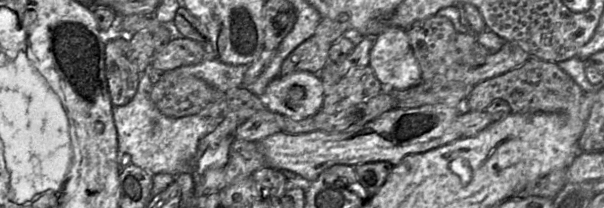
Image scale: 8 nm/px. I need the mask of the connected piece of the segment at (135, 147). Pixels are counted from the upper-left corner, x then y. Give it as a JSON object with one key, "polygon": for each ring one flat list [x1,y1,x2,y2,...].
{"polygon":[[146,70,141,73,136,94,123,106,113,105,113,119,118,136,118,153,128,154,131,164,139,166,151,174,167,173,174,176,190,172,192,160,198,145,210,134,222,119,203,115,189,115,179,118,162,114,151,100,154,82,164,72]]}

